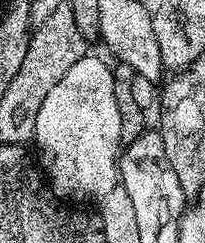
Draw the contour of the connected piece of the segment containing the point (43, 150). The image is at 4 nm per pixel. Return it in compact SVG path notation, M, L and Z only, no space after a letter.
M94 54L81 58L65 73L65 78L49 90L45 103L37 113L37 130L33 141L39 147L39 156L43 159L42 171L46 183L52 192L64 202L83 202L79 200L95 200L102 202L109 190L120 187L119 158L121 155L121 115L117 110L113 94L112 65L98 60Z

